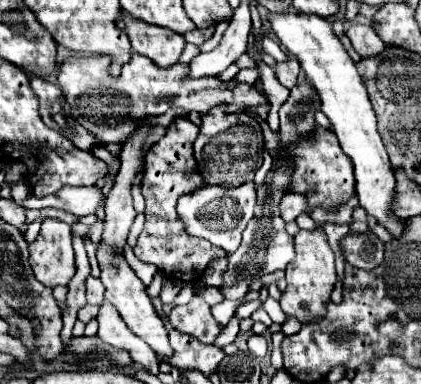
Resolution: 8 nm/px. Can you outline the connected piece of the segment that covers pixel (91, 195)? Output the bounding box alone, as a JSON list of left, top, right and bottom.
[23,187,105,217]

